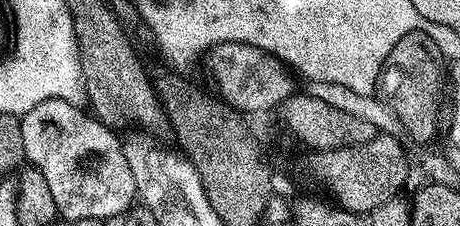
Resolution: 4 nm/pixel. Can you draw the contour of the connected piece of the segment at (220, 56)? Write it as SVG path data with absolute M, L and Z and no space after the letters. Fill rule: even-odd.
M241 41L222 42L211 48L207 60L220 90L220 97L240 113L263 112L273 107L276 109L294 93L295 86L287 82L289 70L286 63L278 55L265 52L256 45Z

